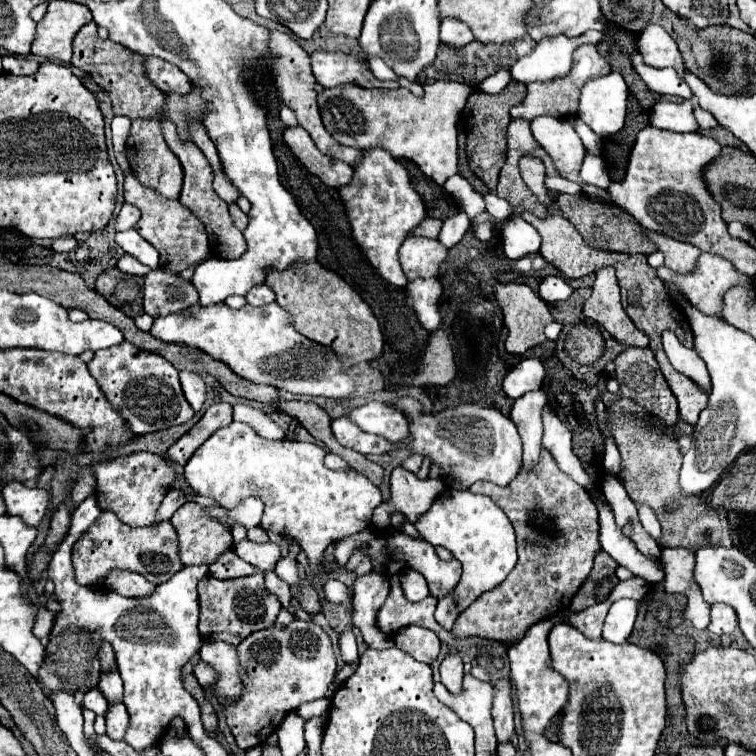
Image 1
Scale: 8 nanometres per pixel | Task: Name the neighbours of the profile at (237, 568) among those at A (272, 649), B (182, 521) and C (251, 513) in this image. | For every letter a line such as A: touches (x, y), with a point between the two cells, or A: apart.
A: apart
B: touches (218, 555)
C: apart

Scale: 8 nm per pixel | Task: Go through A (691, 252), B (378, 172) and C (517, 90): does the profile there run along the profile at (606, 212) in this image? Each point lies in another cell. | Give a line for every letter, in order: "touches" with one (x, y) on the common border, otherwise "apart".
A: touches (651, 239)
B: apart
C: apart

